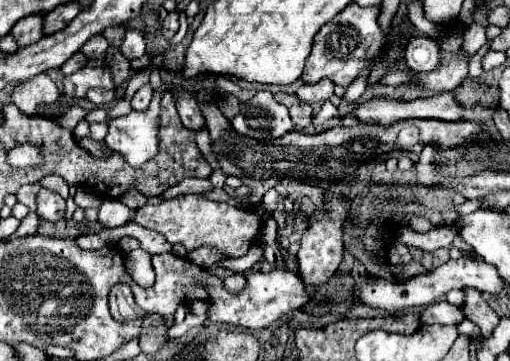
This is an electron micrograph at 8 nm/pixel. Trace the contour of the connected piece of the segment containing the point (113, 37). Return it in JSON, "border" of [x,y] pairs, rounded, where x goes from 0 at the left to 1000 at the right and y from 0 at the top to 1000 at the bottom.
{"border":[[[243,69],[218,72],[202,89],[204,102],[216,127],[233,130],[245,102],[247,80]]]}

